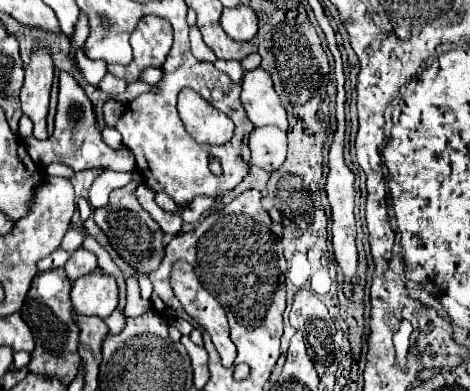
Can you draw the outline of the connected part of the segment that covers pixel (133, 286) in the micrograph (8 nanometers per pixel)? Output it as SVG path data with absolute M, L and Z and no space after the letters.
M129 278L127 280L127 290L129 290L129 298L127 298L127 306L125 306L125 314L135 318L141 316L145 312L151 310L151 302L143 300L139 294L139 286L137 286L137 278Z

